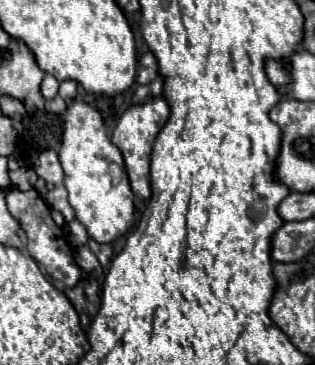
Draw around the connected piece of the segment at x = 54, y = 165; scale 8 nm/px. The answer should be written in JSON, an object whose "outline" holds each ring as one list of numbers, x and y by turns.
{"outline":[[52,149,40,153,38,161,34,163,34,171,36,171,38,177,46,179,52,185,62,185,62,181,64,181,64,171,62,171,62,165,60,165,58,153,52,151]]}

